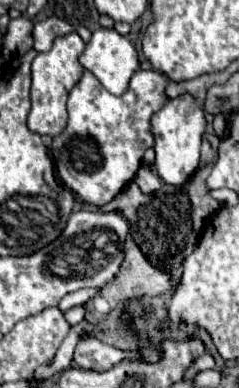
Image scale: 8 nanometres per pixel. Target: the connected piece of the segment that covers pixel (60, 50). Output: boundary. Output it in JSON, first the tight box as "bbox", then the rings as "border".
{"bbox":[27,33,85,135],"border":[[[77,33],[61,35],[55,39],[51,51],[39,53],[33,59],[33,83],[31,83],[31,111],[27,119],[27,127],[39,135],[59,135],[67,125],[67,97],[69,91],[83,75],[83,65],[79,63],[79,55],[83,53],[85,43]]]}

